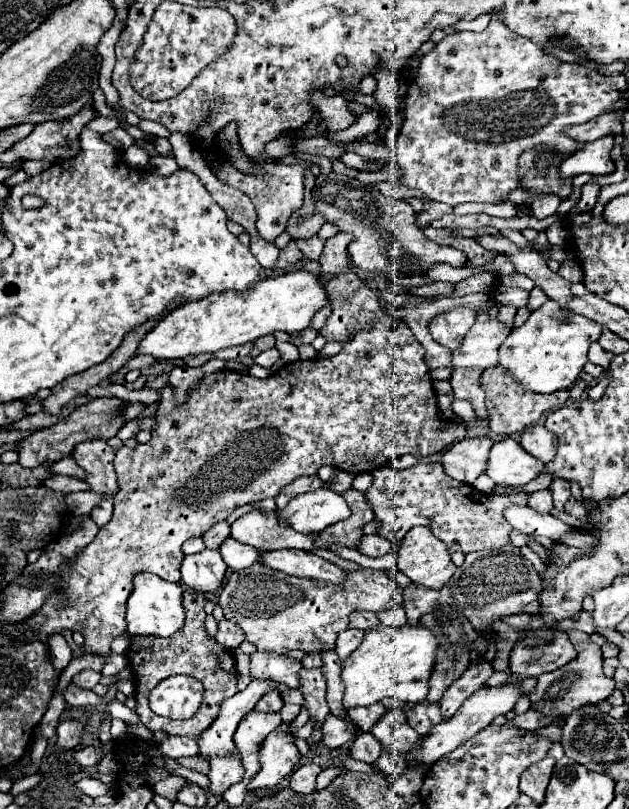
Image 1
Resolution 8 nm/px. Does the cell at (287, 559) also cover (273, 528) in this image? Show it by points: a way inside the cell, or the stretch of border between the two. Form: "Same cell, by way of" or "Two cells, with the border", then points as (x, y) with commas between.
Two cells, with the border (262, 552), (302, 549), (335, 563), (346, 572)

